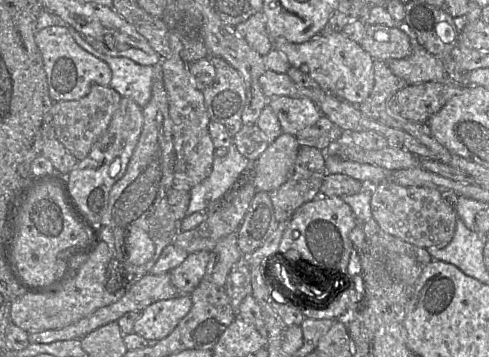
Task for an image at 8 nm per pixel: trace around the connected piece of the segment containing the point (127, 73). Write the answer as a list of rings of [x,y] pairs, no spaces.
[[[67,24],[64,26],[67,27],[70,35],[72,35],[75,42],[83,50],[108,64],[112,72],[112,78],[109,87],[113,88],[116,92],[118,92],[121,97],[127,97],[132,99],[142,108],[149,102],[151,98],[153,79],[155,77],[160,77],[159,66],[144,66],[141,64],[137,64],[133,60],[126,57],[112,57],[105,55],[95,50],[90,44],[88,44],[83,36],[76,29]]]

